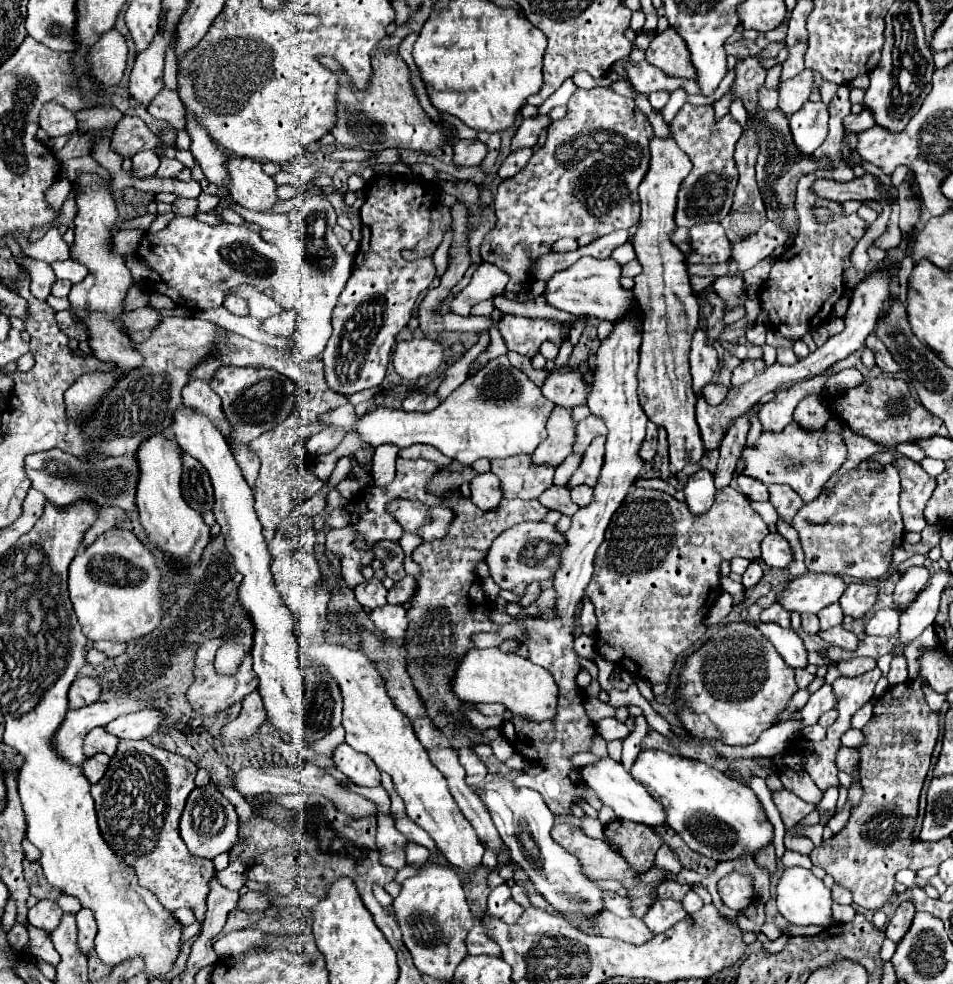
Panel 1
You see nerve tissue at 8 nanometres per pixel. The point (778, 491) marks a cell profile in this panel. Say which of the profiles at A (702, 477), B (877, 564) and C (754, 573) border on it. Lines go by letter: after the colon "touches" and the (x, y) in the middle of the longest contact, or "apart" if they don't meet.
A: apart
B: touches (796, 512)
C: apart

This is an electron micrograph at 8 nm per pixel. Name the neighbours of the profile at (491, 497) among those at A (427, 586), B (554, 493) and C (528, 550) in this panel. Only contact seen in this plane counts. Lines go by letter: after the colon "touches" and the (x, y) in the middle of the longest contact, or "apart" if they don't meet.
A: touches (483, 508)
B: apart
C: apart

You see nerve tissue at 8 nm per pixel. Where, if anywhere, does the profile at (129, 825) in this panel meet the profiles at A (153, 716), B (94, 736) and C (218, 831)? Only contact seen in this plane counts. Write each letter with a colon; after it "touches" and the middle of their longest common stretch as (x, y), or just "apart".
A: touches (133, 739)
B: touches (115, 750)
C: touches (180, 833)

